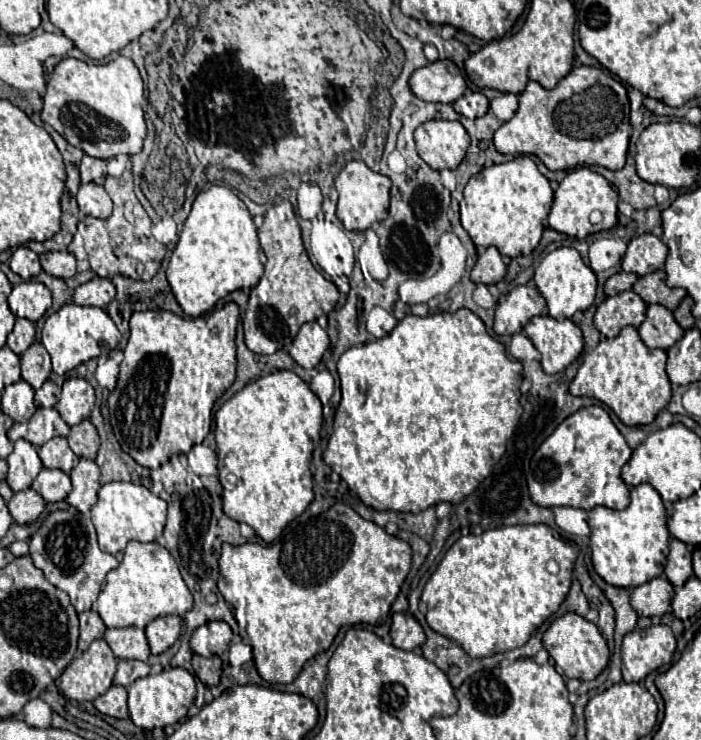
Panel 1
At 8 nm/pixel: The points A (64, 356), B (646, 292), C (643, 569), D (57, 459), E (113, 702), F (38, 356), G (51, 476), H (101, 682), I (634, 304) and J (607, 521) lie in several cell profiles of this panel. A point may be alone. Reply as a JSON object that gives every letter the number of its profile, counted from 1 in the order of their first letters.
{"A":1,"B":2,"C":3,"D":4,"E":5,"F":6,"G":7,"H":8,"I":9,"J":3}

